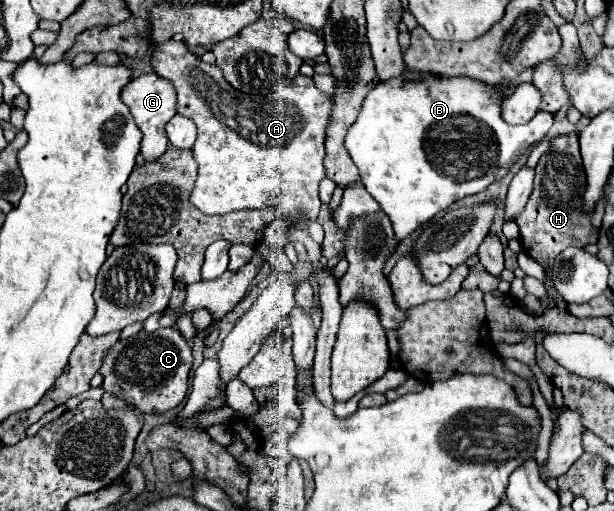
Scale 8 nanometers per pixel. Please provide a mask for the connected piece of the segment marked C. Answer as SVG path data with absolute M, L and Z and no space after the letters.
M163 328L153 334L139 332L131 338L117 340L107 350L99 374L103 376L105 392L121 398L143 414L163 414L179 406L185 398L191 364L191 344L177 328Z

